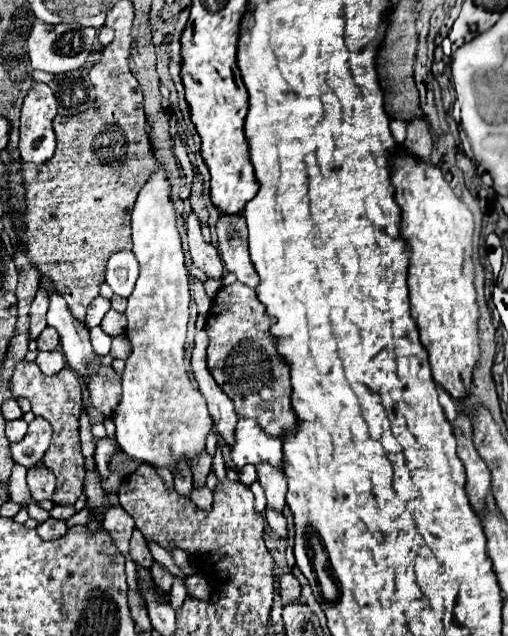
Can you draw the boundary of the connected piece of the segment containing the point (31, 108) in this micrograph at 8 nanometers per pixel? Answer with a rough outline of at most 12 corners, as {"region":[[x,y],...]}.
{"region":[[34,81],[20,113],[18,151],[44,163],[56,149],[56,97]]}

